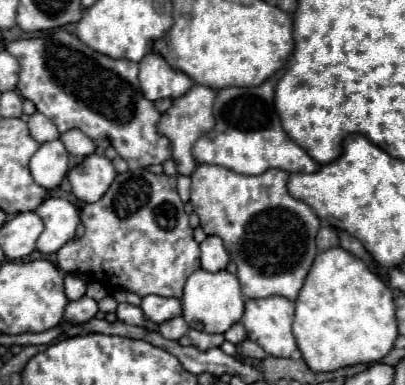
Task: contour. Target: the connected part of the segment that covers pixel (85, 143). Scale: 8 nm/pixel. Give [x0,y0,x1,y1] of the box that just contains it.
[61,128,95,158]

